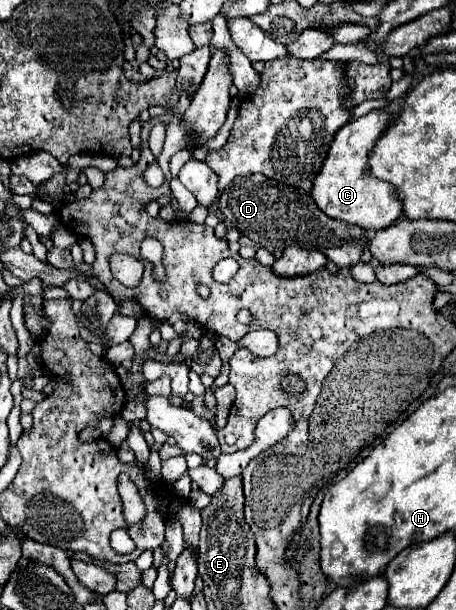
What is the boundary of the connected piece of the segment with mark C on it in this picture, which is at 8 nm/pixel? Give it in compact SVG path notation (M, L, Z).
M372 111L352 123L346 123L334 137L328 157L314 179L312 199L316 201L318 209L324 211L328 217L344 221L350 225L357 225L368 231L378 231L392 225L400 215L402 207L394 193L394 187L386 181L378 181L368 173L368 153L388 127L390 117L384 111Z

